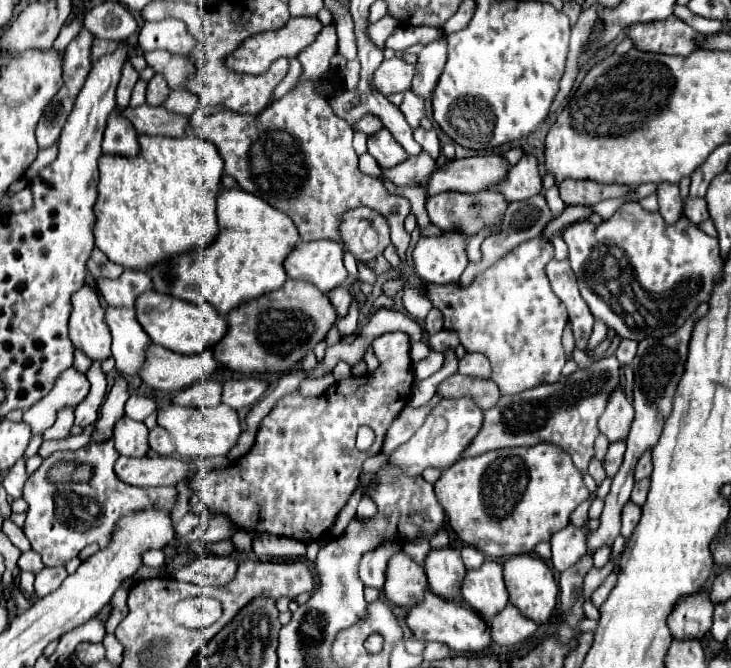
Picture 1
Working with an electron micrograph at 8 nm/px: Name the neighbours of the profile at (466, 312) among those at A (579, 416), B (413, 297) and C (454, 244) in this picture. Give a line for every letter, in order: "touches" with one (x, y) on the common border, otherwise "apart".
A: touches (532, 388)
B: touches (423, 295)
C: touches (438, 283)

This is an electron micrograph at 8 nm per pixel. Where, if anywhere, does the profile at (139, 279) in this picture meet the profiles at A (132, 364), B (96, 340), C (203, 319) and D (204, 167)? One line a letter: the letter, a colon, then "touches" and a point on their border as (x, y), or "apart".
A: touches (120, 306)
B: touches (99, 294)
C: touches (140, 295)
D: touches (136, 269)

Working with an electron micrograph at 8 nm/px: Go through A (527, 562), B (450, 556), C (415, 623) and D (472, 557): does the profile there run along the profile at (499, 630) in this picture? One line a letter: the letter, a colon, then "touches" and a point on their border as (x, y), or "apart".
A: touches (524, 614)
B: apart
C: touches (491, 633)
D: apart

